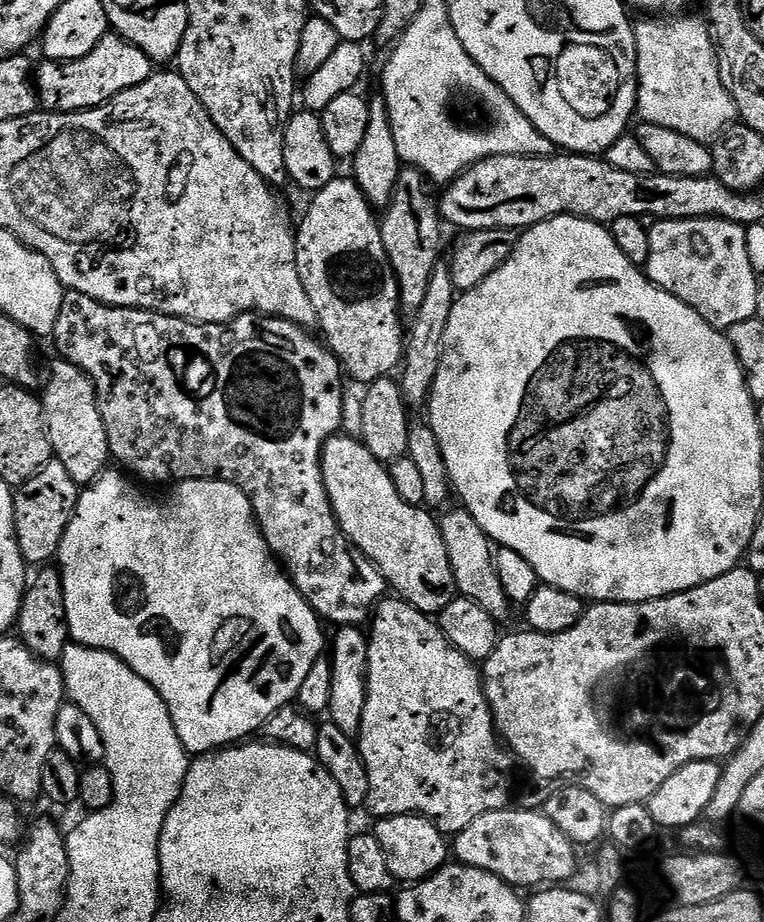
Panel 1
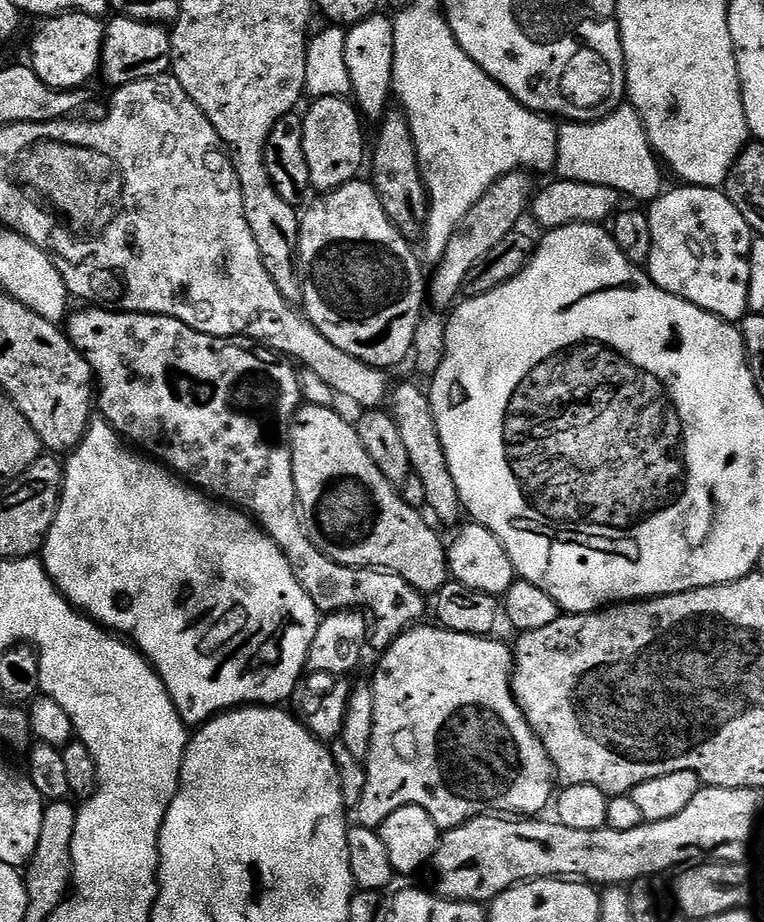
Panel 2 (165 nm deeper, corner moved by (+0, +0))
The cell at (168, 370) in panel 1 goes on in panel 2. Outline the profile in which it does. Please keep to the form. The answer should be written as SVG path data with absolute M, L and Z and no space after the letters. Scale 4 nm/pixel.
M84 306L81 312L73 311L67 317L66 331L69 342L81 352L86 358L88 365L92 368L94 384L98 389L99 415L115 432L119 432L125 441L131 442L133 445L141 444L141 446L136 446L143 449L149 457L155 458L159 463L175 472L177 477L183 478L187 483L195 486L197 489L203 490L205 493L211 494L213 497L219 498L221 501L227 502L229 505L235 506L251 516L264 529L264 533L280 547L282 554L290 562L292 573L298 578L302 590L306 590L306 594L310 594L314 606L320 613L327 614L330 612L367 610L373 617L376 615L380 619L379 647L381 649L389 648L403 632L417 627L423 621L420 619L424 616L425 593L419 592L416 588L411 588L401 576L374 568L351 568L345 564L339 564L330 559L326 554L322 554L322 550L318 550L318 546L314 546L308 541L308 533L304 530L304 522L296 502L292 446L288 437L290 425L296 413L302 407L300 372L298 371L297 365L291 359L272 351L265 344L260 343L259 340L249 340L247 336L211 336L210 334L202 334L198 330L186 326L186 322L178 322L178 318L152 316L149 312L126 312L123 310L107 312L104 308L92 307L96 306Z

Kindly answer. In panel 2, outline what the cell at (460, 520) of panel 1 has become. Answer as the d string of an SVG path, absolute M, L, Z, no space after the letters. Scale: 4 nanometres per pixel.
M400 384L397 388L395 385L390 392L390 411L398 431L402 433L406 454L410 454L412 475L417 476L426 486L427 511L433 512L444 524L459 525L464 504L460 501L454 474L450 474L450 462L446 462L446 450L442 450L442 438L438 438L438 426L434 422L434 410L432 403L428 401L428 392L416 384Z

